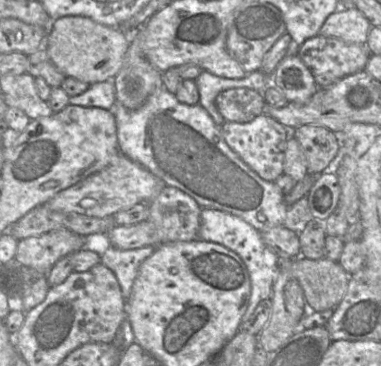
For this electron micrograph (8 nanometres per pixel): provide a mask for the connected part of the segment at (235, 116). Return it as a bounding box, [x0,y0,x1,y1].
[216,88,265,122]

